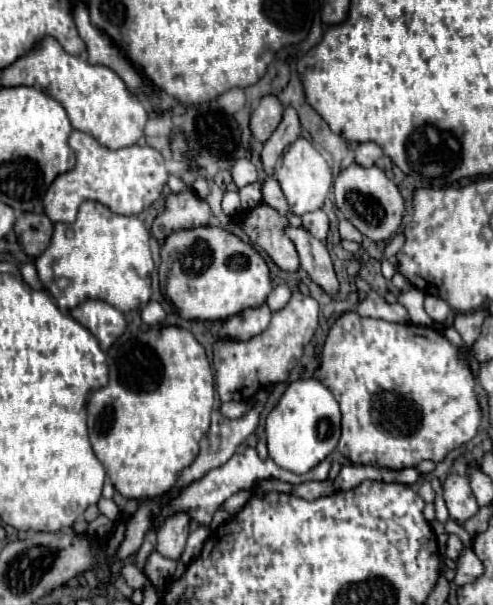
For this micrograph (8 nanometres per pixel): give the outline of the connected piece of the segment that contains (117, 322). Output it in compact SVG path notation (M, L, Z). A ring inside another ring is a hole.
M87 300L71 310L71 316L87 326L95 338L99 338L99 344L103 350L107 350L127 328L125 316L115 310L111 304L101 300Z

